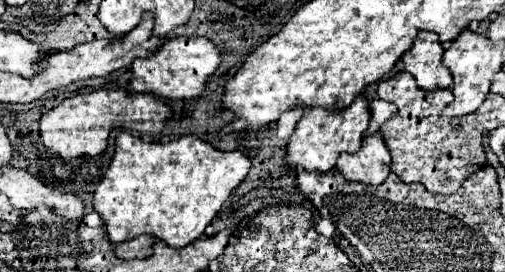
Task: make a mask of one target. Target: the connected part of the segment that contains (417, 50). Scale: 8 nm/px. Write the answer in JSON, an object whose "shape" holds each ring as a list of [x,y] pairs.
{"shape":[[[421,30],[413,46],[401,56],[405,58],[405,70],[413,74],[417,86],[423,90],[451,88],[453,76],[443,64],[443,48],[435,32]]]}

